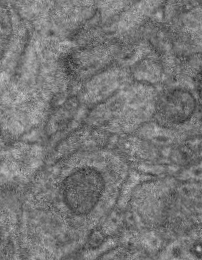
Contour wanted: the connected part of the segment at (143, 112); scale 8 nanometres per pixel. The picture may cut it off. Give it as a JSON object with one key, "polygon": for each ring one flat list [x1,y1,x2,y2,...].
{"polygon":[[134,81,119,89,105,101,94,106,86,119,86,124,121,137,134,134,142,125,154,119,159,99,159,86]]}

